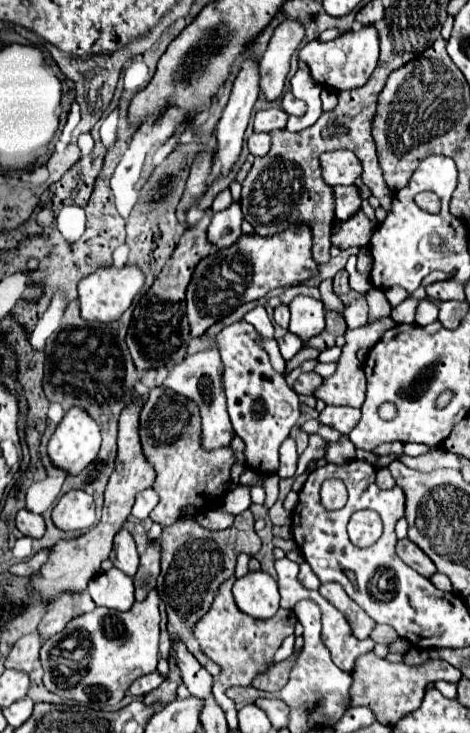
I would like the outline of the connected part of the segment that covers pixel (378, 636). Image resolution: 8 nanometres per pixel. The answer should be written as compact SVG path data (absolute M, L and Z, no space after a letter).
M375 626L375 632L371 636L377 644L391 644L399 638L399 634L391 626Z

